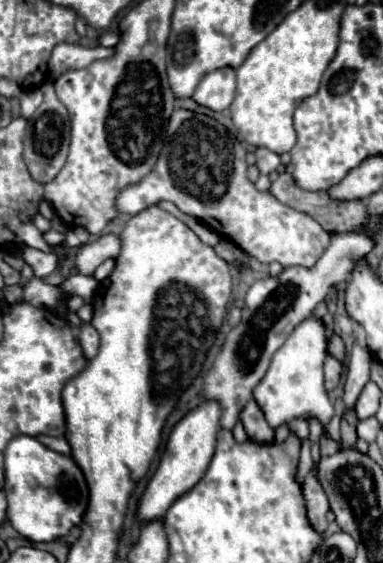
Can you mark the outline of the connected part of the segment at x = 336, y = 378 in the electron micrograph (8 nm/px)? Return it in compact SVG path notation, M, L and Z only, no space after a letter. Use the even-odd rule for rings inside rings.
M328 355L326 363L324 363L324 387L326 387L326 391L336 389L336 385L340 383L340 373L342 373L342 363L336 361L332 355Z

